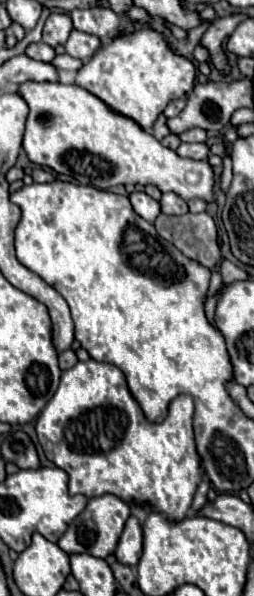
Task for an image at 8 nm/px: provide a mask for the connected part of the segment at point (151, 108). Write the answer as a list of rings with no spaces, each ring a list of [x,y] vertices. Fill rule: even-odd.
[[[138,29],[130,37],[110,41],[82,65],[76,77],[76,85],[102,99],[114,113],[136,121],[144,131],[154,127],[170,101],[190,93],[194,81],[196,69],[192,61],[172,53],[166,39],[152,29]]]

